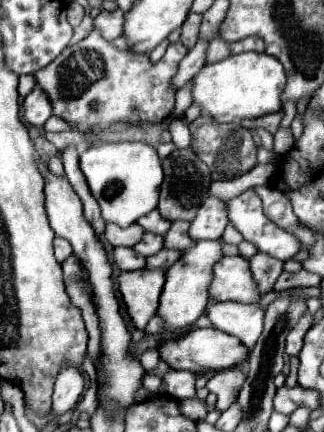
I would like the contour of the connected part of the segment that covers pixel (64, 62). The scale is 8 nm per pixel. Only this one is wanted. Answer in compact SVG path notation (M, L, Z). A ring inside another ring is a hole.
M92 31L86 39L66 47L48 67L36 71L34 79L48 95L52 115L68 121L82 133L108 129L114 123L158 123L174 109L170 79L186 53L188 49L178 41L168 45L166 55L158 63L152 63L148 55L120 51L102 39L98 31Z

